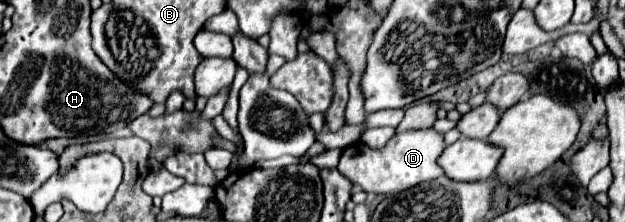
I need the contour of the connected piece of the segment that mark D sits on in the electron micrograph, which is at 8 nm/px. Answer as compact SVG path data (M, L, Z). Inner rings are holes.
M434 129L396 133L382 149L370 149L362 141L356 141L342 151L338 171L366 193L402 193L402 189L410 189L412 185L420 185L422 181L434 181L444 173L436 163L444 147L446 145L442 143L442 135Z

